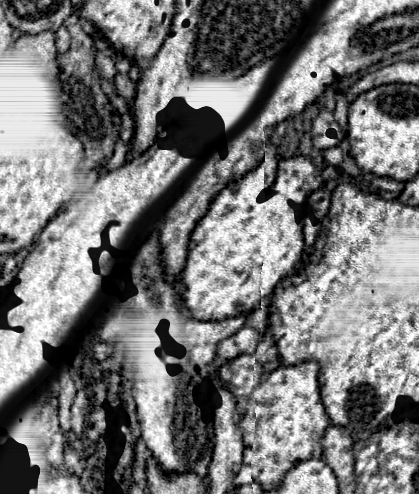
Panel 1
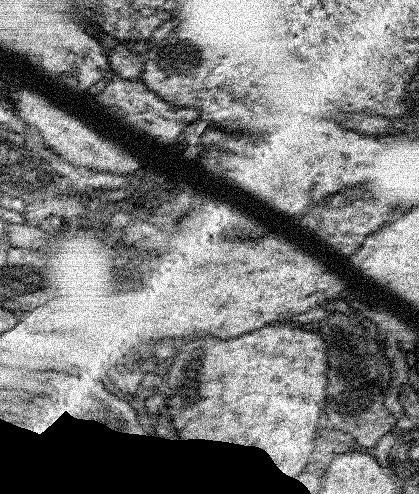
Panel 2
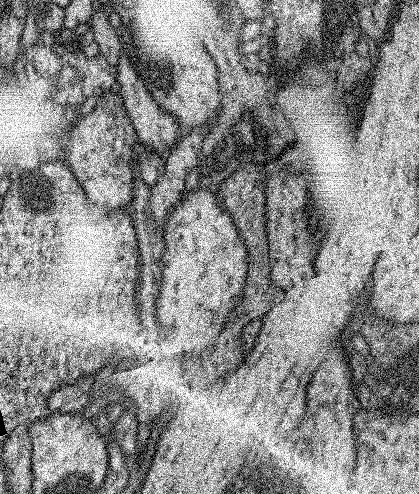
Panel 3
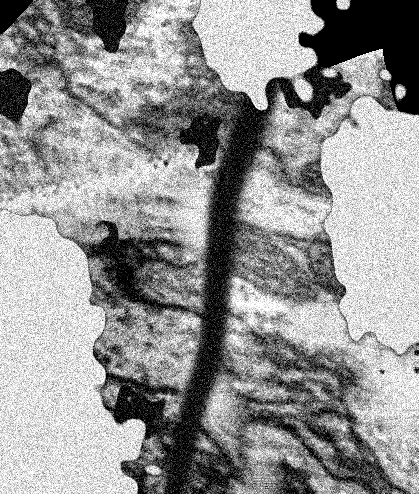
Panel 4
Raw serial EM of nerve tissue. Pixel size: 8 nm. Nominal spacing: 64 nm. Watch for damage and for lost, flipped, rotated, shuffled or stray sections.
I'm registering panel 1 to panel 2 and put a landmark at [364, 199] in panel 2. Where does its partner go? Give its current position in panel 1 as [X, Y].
[247, 149]

